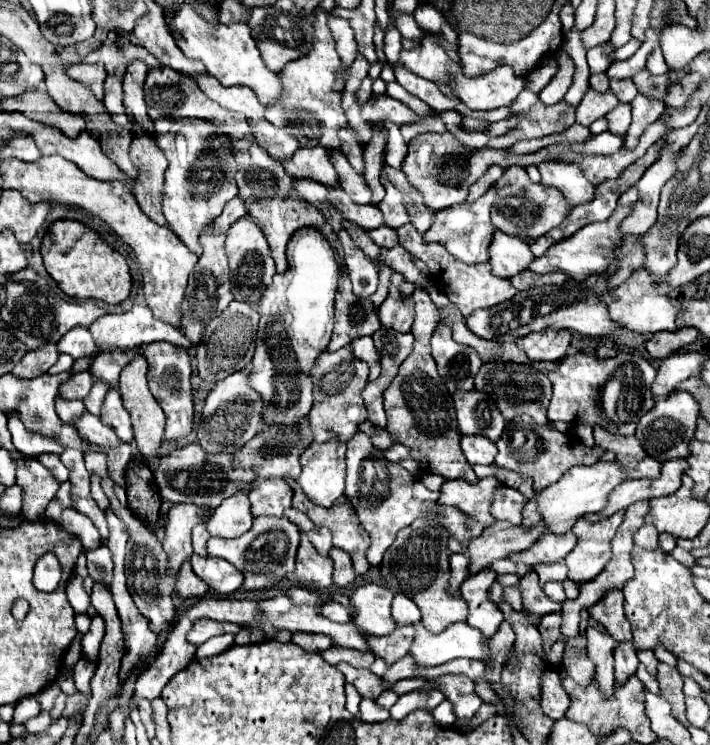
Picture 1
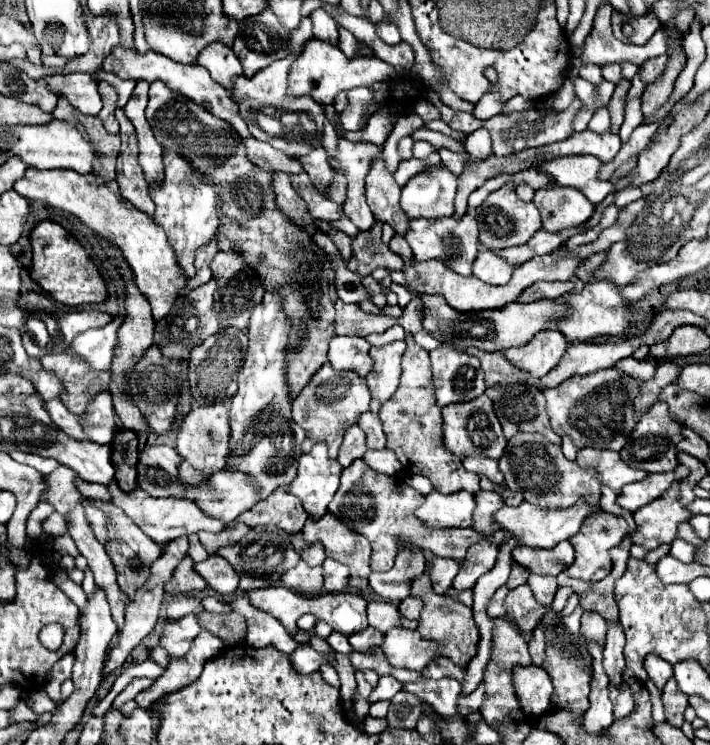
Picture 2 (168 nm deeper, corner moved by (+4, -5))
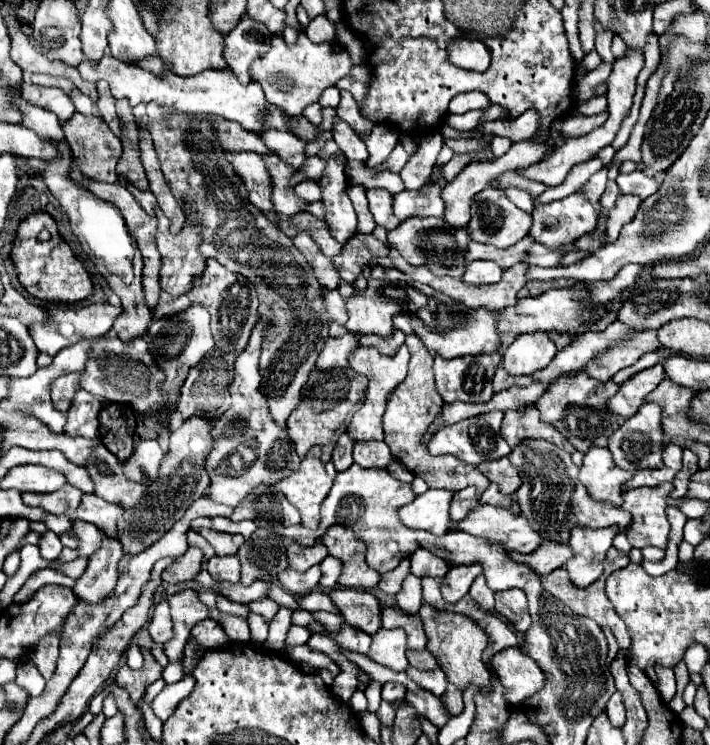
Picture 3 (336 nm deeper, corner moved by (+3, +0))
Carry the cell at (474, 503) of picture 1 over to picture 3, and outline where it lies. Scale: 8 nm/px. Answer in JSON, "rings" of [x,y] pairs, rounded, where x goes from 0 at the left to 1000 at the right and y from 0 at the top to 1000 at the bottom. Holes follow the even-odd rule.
{"rings":[[[601,658],[599,663],[587,666],[579,677],[568,679],[562,685],[562,695],[576,709],[593,709],[604,711],[613,719],[621,719],[638,703],[632,698],[632,679],[638,666],[638,658]]]}

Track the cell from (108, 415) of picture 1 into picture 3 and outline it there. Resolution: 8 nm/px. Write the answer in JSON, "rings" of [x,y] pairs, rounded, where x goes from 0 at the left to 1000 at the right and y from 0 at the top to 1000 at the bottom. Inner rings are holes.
{"rings":[[[111,523],[103,534],[103,545],[94,553],[92,583],[97,585],[123,585],[139,588],[139,553],[145,540],[125,529],[123,523]]]}

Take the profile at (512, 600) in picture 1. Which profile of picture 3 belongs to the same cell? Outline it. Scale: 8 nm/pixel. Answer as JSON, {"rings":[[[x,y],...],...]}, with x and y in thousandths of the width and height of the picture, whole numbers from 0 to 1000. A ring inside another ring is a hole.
{"rings":[[[680,770],[669,776],[669,781],[663,787],[663,797],[666,797],[669,808],[675,813],[680,813],[680,819],[689,819],[689,821],[694,819],[694,813],[697,813],[697,795],[683,784],[683,773]]]}

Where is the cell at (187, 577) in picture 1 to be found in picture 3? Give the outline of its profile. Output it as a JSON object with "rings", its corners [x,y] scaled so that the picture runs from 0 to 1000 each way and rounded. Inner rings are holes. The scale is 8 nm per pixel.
{"rings":[[[266,736],[258,746],[252,746],[244,754],[244,760],[238,760],[230,768],[230,779],[241,784],[275,779],[275,773],[283,768],[283,757],[286,757],[286,741],[280,736]]]}

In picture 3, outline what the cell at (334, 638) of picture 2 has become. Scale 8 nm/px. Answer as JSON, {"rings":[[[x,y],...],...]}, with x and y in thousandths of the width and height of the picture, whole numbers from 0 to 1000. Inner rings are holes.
{"rings":[[[441,821],[441,827],[466,851],[475,851],[480,846],[480,838],[483,835],[480,835],[480,827],[477,824],[469,824],[469,821]]]}

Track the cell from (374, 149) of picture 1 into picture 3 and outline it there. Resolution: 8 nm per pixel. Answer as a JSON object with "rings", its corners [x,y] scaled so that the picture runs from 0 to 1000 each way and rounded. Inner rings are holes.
{"rings":[[[497,314],[483,330],[480,341],[469,346],[469,354],[477,362],[477,370],[489,379],[500,379],[500,373],[511,365],[511,357],[523,346],[548,344],[545,328],[534,325],[525,314]]]}

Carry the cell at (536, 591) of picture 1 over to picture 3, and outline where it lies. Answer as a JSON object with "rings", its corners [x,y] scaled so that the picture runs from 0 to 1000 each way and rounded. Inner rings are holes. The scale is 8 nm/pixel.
{"rings":[[[731,789],[700,795],[697,819],[708,824],[728,848],[742,848],[742,843],[748,840],[748,827],[742,819],[742,800]]]}

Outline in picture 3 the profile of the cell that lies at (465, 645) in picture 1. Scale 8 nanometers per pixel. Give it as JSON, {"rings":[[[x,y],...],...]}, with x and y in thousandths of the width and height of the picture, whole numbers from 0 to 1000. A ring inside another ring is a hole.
{"rings":[[[537,843],[525,851],[525,864],[520,872],[520,883],[551,897],[559,902],[570,902],[576,897],[573,889],[573,862],[570,862],[570,846],[554,843]]]}

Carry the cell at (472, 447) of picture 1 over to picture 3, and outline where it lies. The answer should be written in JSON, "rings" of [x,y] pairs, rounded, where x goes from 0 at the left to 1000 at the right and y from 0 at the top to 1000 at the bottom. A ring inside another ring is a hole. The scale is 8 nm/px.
{"rings":[[[714,615],[680,620],[680,623],[675,626],[675,631],[680,631],[680,636],[683,636],[692,647],[697,647],[708,663],[723,663],[723,660],[728,658],[731,636],[728,636],[728,628],[714,620]]]}

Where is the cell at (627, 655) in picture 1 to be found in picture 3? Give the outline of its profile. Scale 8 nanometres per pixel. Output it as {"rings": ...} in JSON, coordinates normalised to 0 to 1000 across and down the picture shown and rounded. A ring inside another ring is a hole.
{"rings":[[[875,929],[869,932],[863,932],[861,937],[858,937],[858,945],[855,945],[855,961],[858,961],[858,966],[863,969],[863,974],[877,974],[880,972],[880,945],[877,945],[877,940],[875,940]]]}

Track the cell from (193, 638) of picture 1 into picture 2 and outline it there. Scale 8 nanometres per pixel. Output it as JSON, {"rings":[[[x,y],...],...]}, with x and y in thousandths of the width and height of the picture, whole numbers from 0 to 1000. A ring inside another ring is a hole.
{"rings":[[[262,826],[251,834],[234,834],[223,866],[234,871],[237,882],[259,882],[268,871],[268,863],[282,847],[285,842],[276,826]]]}

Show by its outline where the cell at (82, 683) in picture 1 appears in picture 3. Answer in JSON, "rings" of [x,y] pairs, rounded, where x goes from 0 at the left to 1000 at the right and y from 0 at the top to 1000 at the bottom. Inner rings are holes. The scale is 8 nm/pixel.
{"rings":[[[145,719],[142,736],[125,746],[123,765],[108,776],[103,789],[106,800],[123,811],[139,811],[159,797],[168,770],[168,752],[173,749],[173,736],[165,725]]]}

